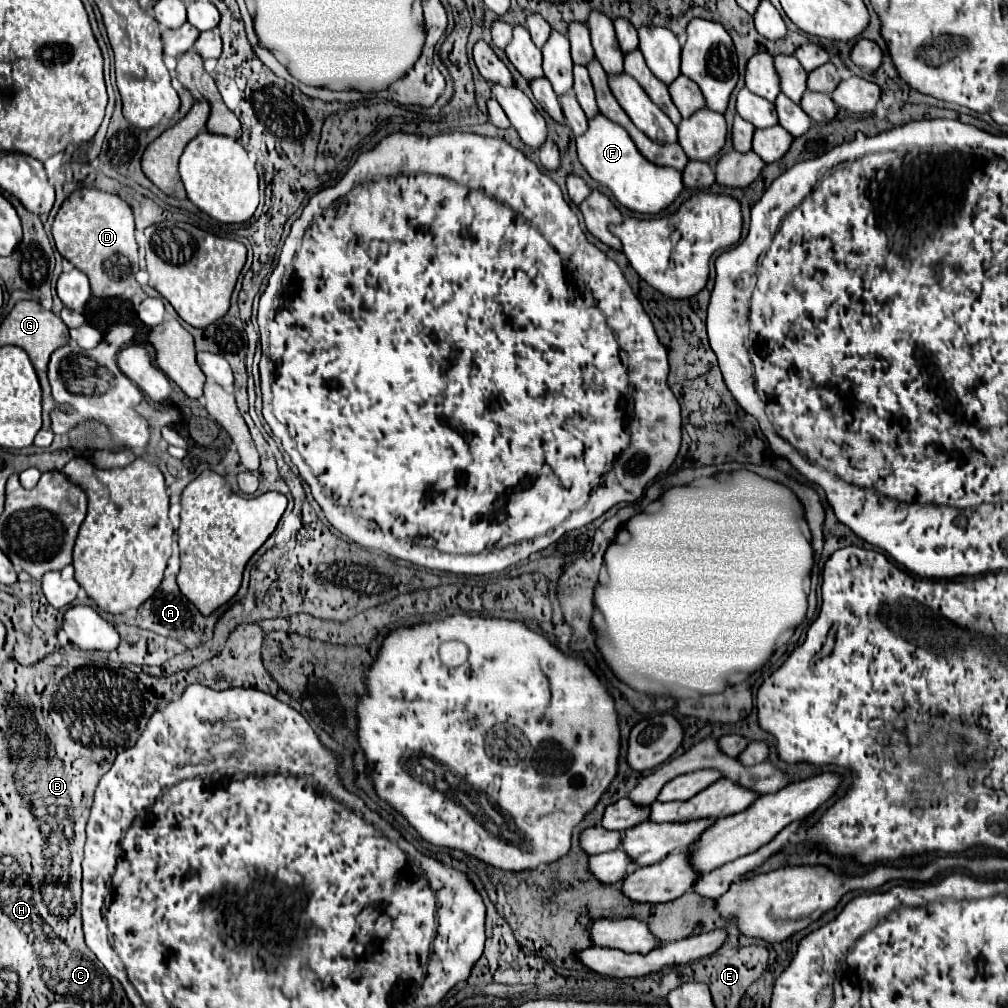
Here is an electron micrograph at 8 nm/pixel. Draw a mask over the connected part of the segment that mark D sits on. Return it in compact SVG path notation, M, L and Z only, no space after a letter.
M80 188L72 192L54 218L52 236L58 252L88 276L94 296L122 296L124 290L134 284L134 270L138 262L134 216L120 196L96 188Z

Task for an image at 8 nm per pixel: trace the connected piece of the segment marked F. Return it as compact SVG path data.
M600 112L588 120L588 132L576 138L576 150L578 160L586 172L606 186L628 210L640 214L658 214L674 202L684 186L680 172L674 172L674 168L658 168L658 164L650 164L650 160L646 160L638 148L634 148L628 132L618 128L618 124L612 124L612 120L606 120L606 116Z

